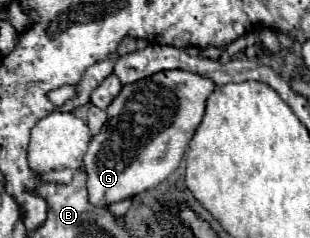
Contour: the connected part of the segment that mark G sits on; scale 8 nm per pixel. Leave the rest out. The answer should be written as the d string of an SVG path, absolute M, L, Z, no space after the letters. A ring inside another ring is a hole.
M162 70L152 74L150 78L126 84L120 94L108 106L108 122L102 126L100 134L92 136L88 152L84 156L84 170L86 170L86 186L88 186L88 200L94 206L108 206L112 202L120 202L132 198L144 190L158 186L166 180L182 162L186 146L194 136L198 124L204 116L206 98L214 92L216 84L208 78L202 78L194 72L184 70Z

